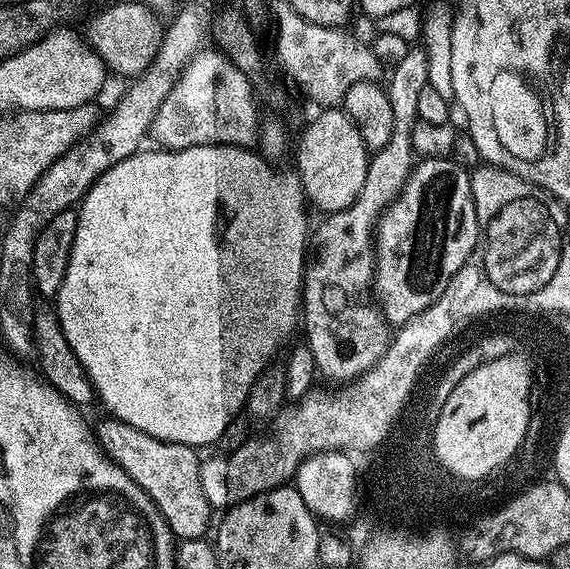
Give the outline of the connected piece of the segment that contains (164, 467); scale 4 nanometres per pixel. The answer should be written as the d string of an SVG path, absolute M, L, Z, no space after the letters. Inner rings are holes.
M110 415L98 425L96 442L99 449L129 475L148 494L151 503L168 523L171 534L184 541L196 541L207 536L212 507L204 499L198 467L200 457L188 445L161 441L128 423Z

